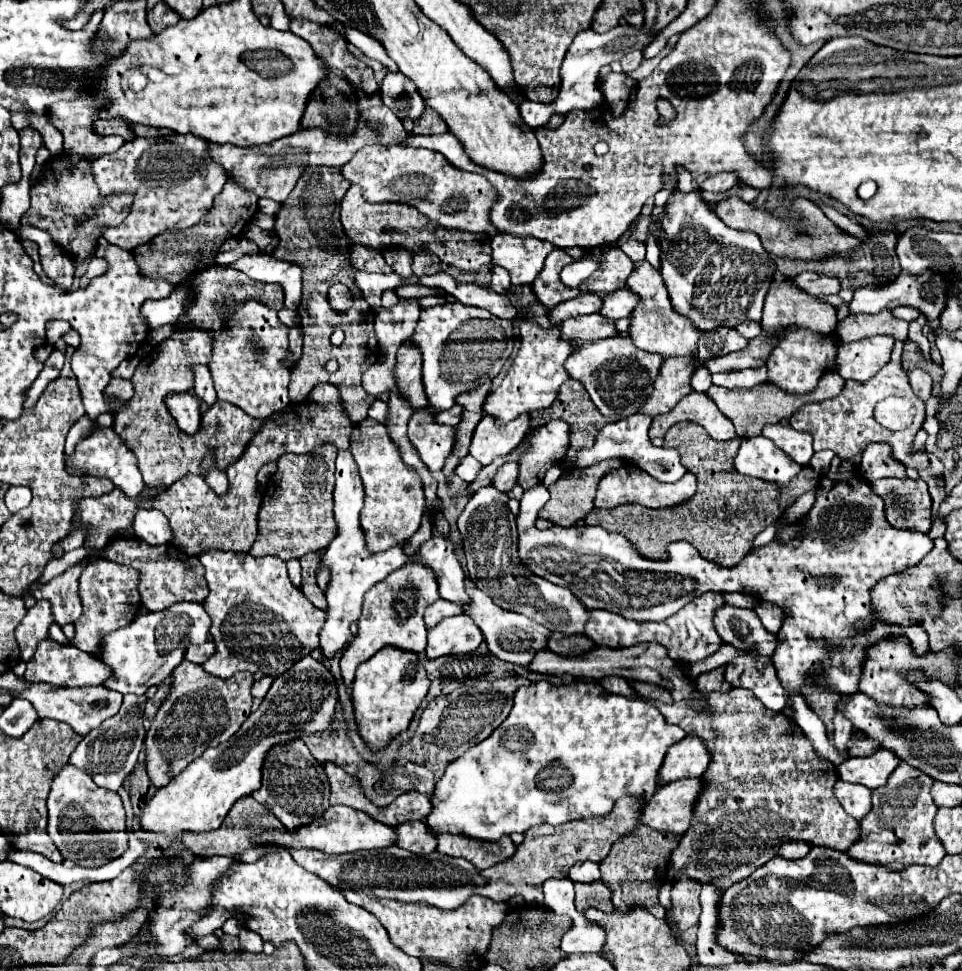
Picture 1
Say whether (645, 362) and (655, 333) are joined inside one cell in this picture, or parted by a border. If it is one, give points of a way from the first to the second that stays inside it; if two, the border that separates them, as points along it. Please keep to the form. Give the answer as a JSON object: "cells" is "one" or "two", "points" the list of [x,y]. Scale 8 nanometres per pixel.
{"cells":"two","points":[[627,335],[629,340],[632,340],[632,343],[638,349],[660,354],[663,357],[662,366],[654,381],[651,395],[644,402]]}

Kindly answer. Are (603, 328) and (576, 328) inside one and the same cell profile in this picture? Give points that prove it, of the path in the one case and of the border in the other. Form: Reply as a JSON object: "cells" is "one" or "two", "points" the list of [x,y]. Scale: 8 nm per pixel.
{"cells":"one","points":[[590,326]]}

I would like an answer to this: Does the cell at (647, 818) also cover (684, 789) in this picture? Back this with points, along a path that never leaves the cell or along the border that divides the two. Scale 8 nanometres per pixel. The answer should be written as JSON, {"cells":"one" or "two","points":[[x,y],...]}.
{"cells":"one","points":[[673,810]]}

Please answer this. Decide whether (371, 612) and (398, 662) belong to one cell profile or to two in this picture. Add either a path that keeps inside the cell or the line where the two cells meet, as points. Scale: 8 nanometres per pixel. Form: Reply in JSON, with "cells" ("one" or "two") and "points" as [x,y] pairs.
{"cells":"two","points":[[351,688],[357,668],[366,661],[371,660],[382,649],[396,648],[401,649],[401,652],[412,652],[421,656]]}

